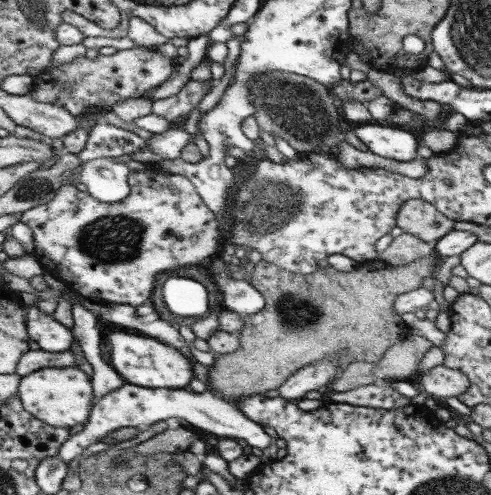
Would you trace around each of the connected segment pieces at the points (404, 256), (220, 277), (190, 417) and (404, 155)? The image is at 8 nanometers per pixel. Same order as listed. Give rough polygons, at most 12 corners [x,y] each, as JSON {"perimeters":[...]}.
{"perimeters":[[[402,233],[378,258],[393,266],[436,255],[434,242]],[[219,256],[215,282],[227,310],[248,316],[266,307],[252,282],[229,277],[234,268]],[[127,382],[94,404],[59,458],[117,429],[182,418],[200,434],[265,450],[263,425],[211,390]],[[361,121],[353,132],[369,152],[409,162],[423,153],[399,127]]]}

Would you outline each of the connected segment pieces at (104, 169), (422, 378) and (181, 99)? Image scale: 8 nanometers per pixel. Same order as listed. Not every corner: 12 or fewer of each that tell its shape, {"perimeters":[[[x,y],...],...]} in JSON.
{"perimeters":[[[112,157],[94,158],[69,177],[97,200],[129,196],[133,171]],[[441,364],[419,373],[433,398],[468,389],[464,373]],[[214,80],[189,81],[175,96],[155,100],[152,112],[175,122],[188,115]]]}

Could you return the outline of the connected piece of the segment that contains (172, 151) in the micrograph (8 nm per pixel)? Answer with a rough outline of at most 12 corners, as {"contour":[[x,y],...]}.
{"contour":[[168,129],[148,139],[132,160],[152,166],[181,158],[189,132]]}

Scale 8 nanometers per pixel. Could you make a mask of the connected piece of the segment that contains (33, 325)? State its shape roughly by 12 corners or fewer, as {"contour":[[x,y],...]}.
{"contour":[[34,305],[27,312],[29,339],[49,352],[65,352],[75,336]]}

